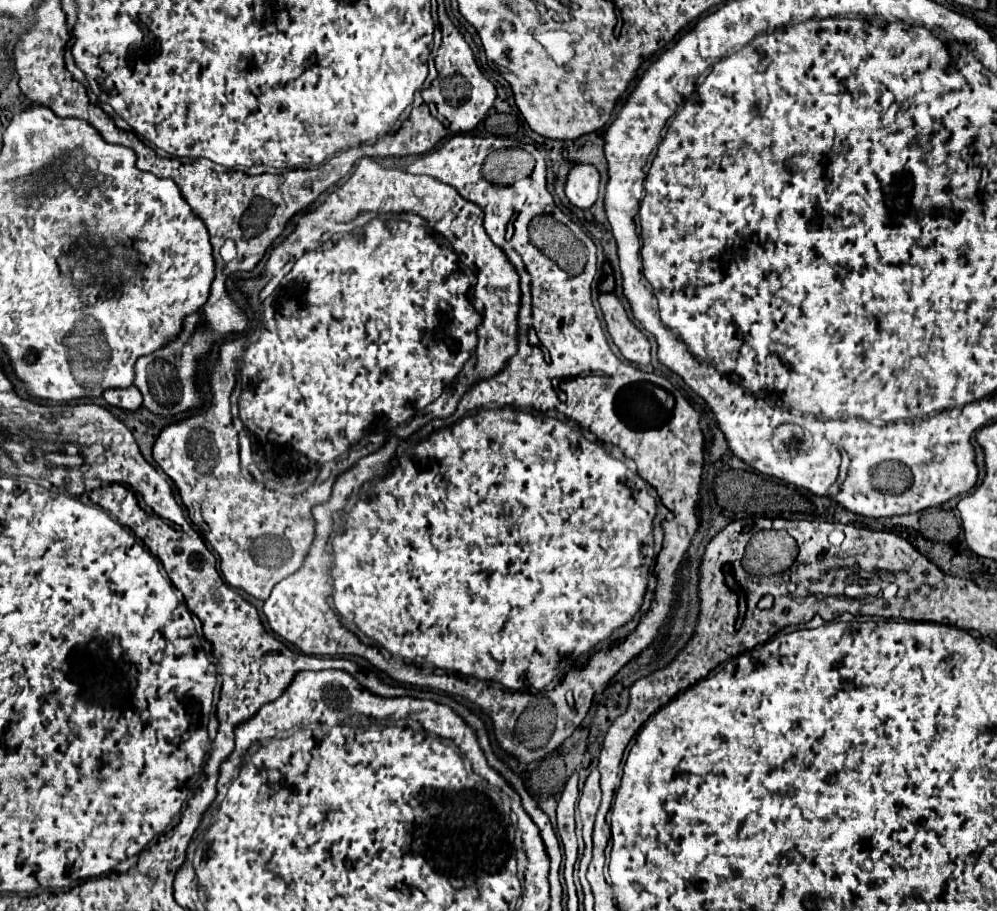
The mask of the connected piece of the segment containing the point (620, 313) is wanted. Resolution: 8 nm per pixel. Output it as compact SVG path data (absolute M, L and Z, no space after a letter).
M601 294L599 306L601 306L603 318L605 318L605 324L607 324L607 332L613 338L619 352L629 362L639 364L639 366L647 366L649 358L651 358L651 344L643 336L643 332L639 332L631 324L631 320L627 318L627 312L625 312L623 304L619 302L619 298L615 294Z

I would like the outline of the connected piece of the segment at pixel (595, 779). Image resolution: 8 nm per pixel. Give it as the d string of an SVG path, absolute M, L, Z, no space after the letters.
M593 770L589 778L585 780L581 798L579 798L579 814L583 822L583 838L585 838L585 848L591 848L591 832L593 832L593 822L597 808L601 804L601 788L599 788L599 770Z

